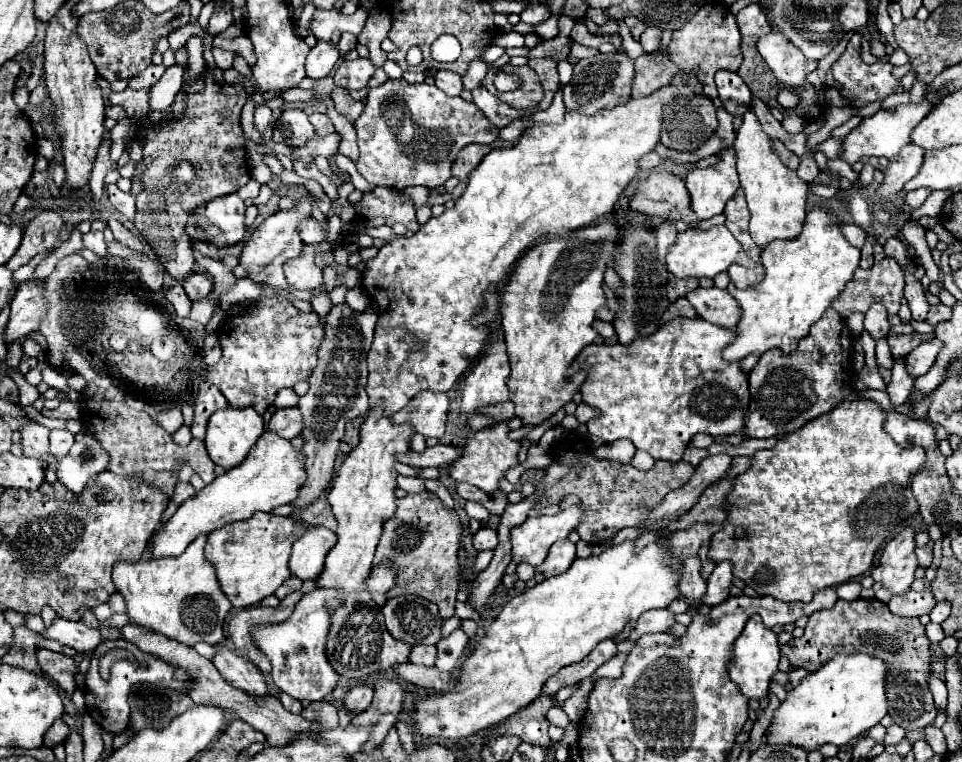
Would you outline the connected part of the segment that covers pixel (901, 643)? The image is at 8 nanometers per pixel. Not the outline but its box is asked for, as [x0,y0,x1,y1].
[781,599,937,729]

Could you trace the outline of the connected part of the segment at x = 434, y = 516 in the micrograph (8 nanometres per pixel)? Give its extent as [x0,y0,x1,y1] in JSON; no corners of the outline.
[373,491,463,621]

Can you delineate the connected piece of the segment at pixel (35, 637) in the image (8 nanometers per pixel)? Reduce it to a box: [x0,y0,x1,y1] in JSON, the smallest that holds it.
[1,625,45,673]

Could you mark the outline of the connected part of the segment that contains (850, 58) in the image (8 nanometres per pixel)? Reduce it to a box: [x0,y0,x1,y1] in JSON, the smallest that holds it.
[831,33,903,109]

